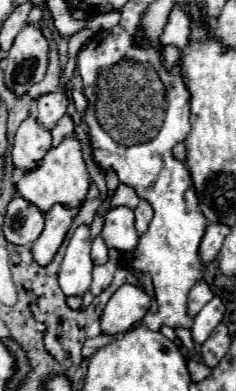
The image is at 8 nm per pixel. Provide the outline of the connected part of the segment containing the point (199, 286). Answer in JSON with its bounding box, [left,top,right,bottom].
[189,280,213,316]

